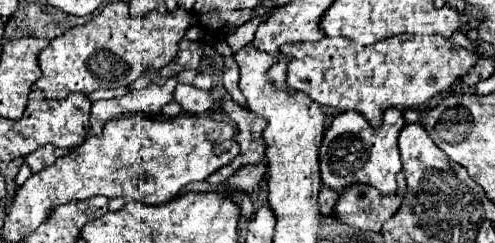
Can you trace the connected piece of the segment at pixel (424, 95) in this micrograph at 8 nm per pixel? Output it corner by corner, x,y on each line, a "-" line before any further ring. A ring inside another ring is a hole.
323,33
323,38
317,42
295,42
281,48
289,58
287,84
295,90
309,94
321,106
331,106
341,112
355,110
363,114
369,120
369,124
373,124
373,128
381,126
383,112
387,108
421,106
437,92
449,88
457,78
465,76
471,70
471,66
477,62
477,56
473,52
459,48
441,34
399,34
397,38
389,38
373,46
357,46
349,38
343,36
331,38
329,34

